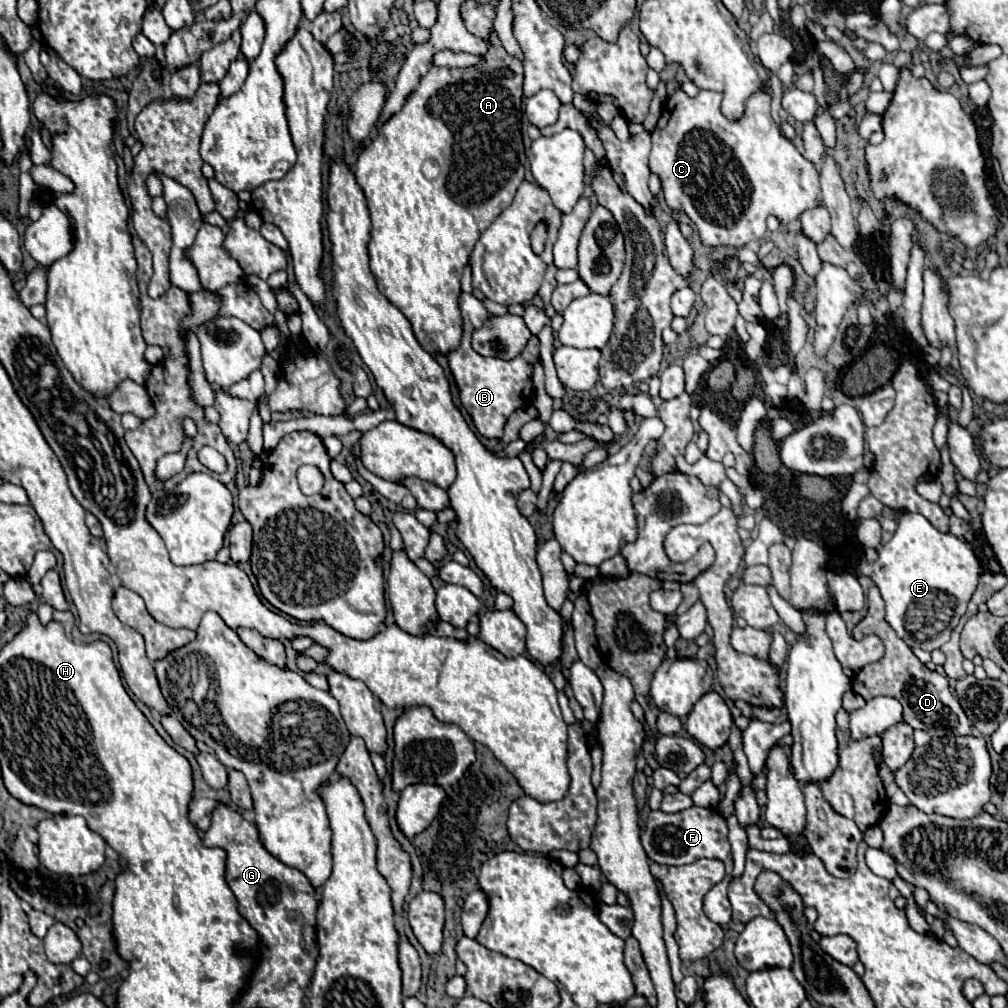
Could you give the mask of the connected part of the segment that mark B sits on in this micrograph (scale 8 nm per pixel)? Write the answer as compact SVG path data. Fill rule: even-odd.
M463 292L459 298L459 304L461 304L461 314L463 314L463 338L461 338L461 346L447 356L447 362L449 362L451 374L455 378L457 390L459 390L459 400L461 400L463 408L467 410L467 414L471 416L479 434L489 440L493 440L493 438L501 440L503 426L505 426L507 418L515 410L527 408L533 402L533 398L531 398L533 396L533 378L531 376L533 376L535 362L541 360L539 338L531 336L527 346L523 348L523 352L511 360L479 356L471 348L471 334L473 334L473 330L479 330L487 322L487 318L491 318L491 314L473 294Z

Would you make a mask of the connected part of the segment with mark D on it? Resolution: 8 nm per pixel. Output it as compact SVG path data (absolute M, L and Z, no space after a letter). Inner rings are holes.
M875 586L869 588L867 604L869 604L869 614L855 626L853 636L855 636L855 640L861 640L863 636L869 636L869 634L879 636L883 640L885 648L889 650L889 662L875 662L860 670L851 680L853 692L861 694L865 700L871 700L879 694L895 696L903 704L905 722L909 726L913 726L915 730L921 728L921 730L929 732L931 736L943 738L943 736L949 736L949 734L953 734L953 736L971 734L971 722L969 722L967 714L963 712L959 700L953 696L947 678L933 672L933 670L929 670L925 664L921 664L919 658L913 654L913 650L887 624L887 620L885 620L885 602L883 602L883 598L881 598L881 594Z

